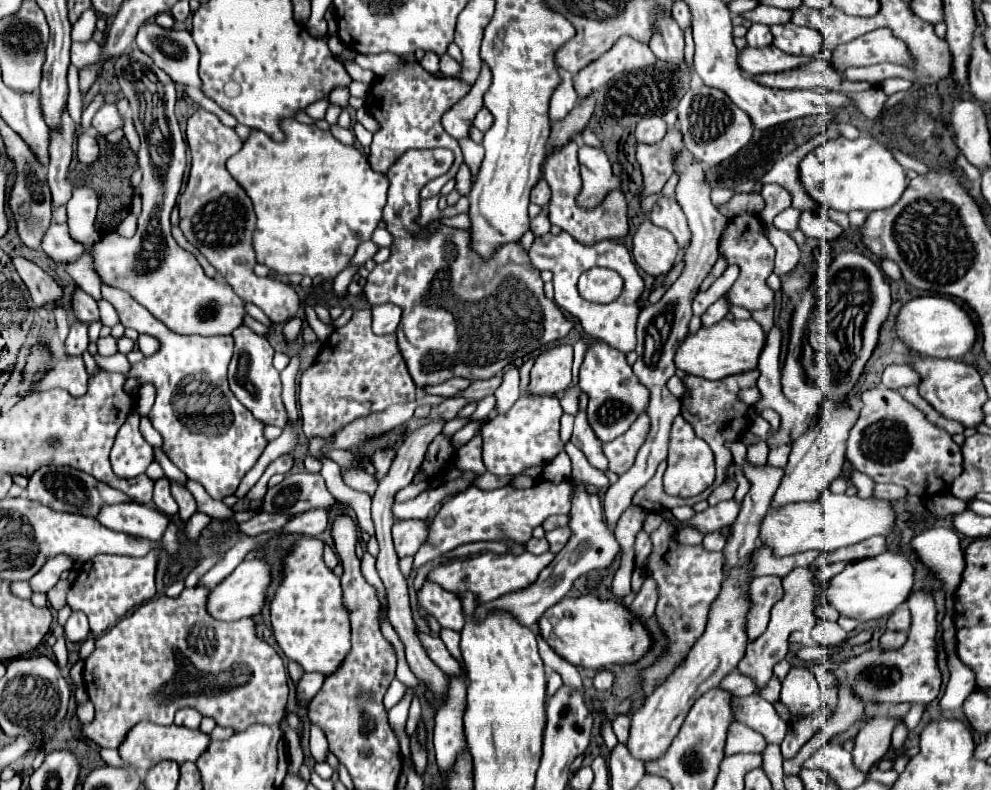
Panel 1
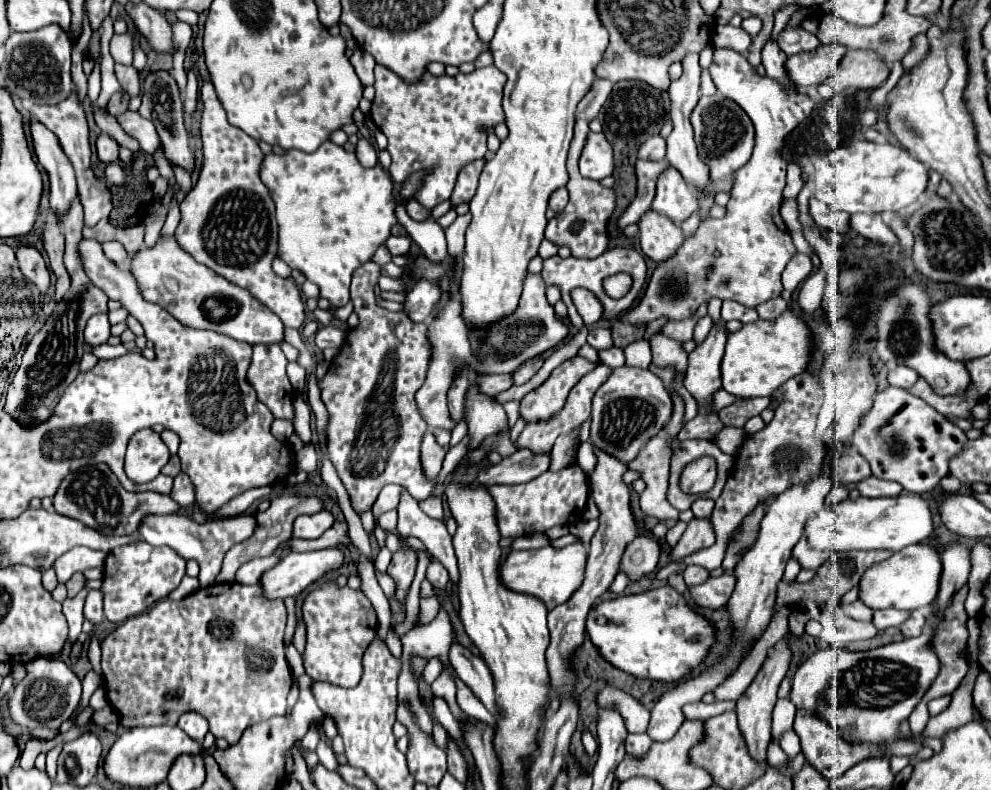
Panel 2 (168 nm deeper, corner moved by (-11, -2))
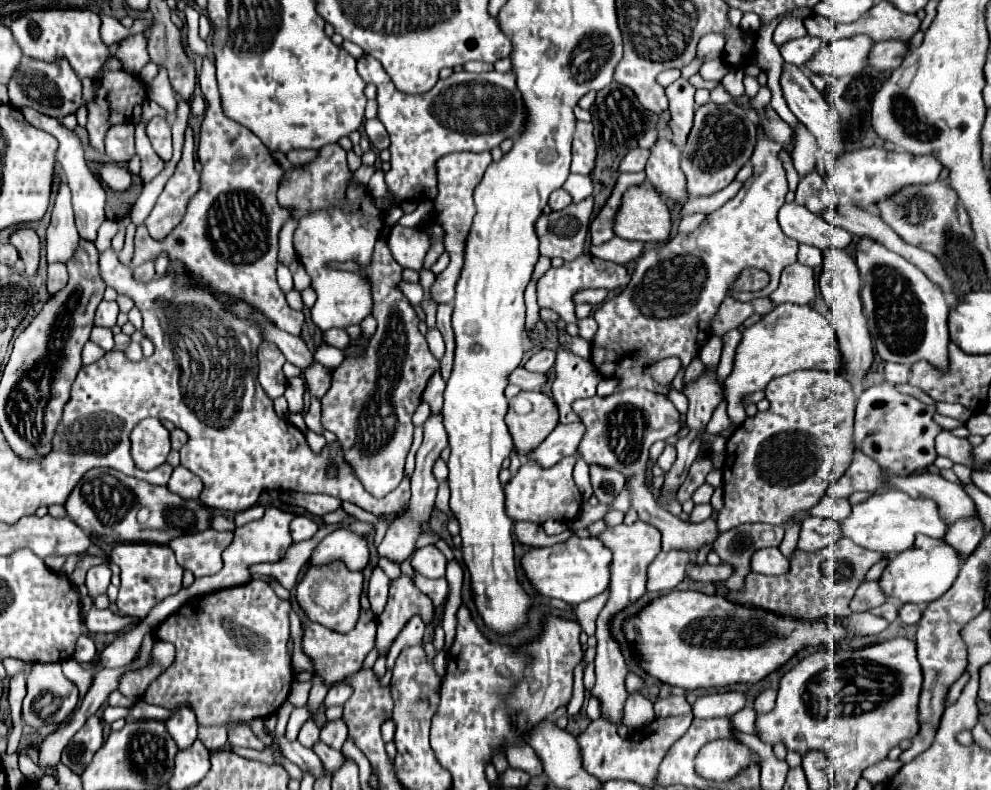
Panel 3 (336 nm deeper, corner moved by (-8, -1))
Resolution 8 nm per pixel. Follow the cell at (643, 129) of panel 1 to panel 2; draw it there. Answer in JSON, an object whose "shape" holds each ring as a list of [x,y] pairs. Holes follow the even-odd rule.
{"shape":[[[660,135],[650,137],[646,143],[642,143],[638,151],[638,159],[648,159],[648,161],[662,161],[666,157],[666,141]]]}

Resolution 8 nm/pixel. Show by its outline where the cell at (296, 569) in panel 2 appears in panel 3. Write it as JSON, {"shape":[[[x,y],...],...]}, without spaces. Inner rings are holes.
{"shape":[[[335,530],[319,542],[307,564],[325,566],[325,564],[341,562],[349,570],[363,570],[367,566],[367,560],[369,560],[367,540],[347,530]]]}

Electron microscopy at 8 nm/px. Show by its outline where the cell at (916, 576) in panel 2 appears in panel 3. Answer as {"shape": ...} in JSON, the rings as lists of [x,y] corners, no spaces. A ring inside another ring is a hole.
{"shape":[[[917,536],[915,544],[893,556],[889,560],[889,564],[885,566],[881,578],[879,578],[879,588],[887,598],[895,598],[899,600],[899,604],[929,604],[933,600],[937,600],[945,590],[949,590],[949,586],[953,584],[953,580],[957,578],[959,572],[959,558],[957,552],[945,544],[945,540],[935,540],[929,536]]]}

